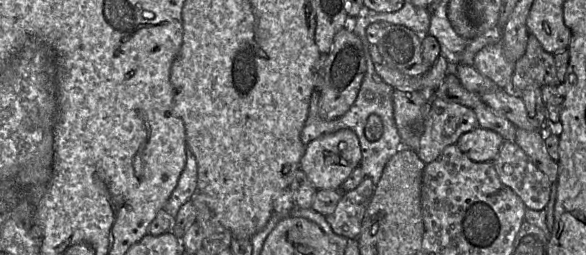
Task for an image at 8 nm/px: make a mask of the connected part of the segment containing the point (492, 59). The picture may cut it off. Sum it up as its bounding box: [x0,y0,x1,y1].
[473,42,515,92]

